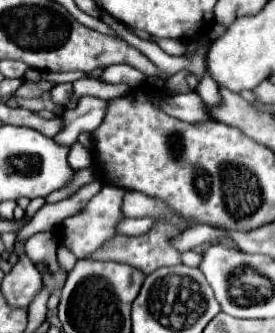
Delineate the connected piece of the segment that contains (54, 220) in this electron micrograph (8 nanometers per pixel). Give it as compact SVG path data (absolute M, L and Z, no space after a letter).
M93 181L77 191L77 194L57 202L57 204L45 204L31 220L17 232L17 240L27 240L29 236L45 230L55 230L57 224L61 224L67 216L73 216L81 208L85 208L87 203L95 194L101 190L102 184L99 181Z

